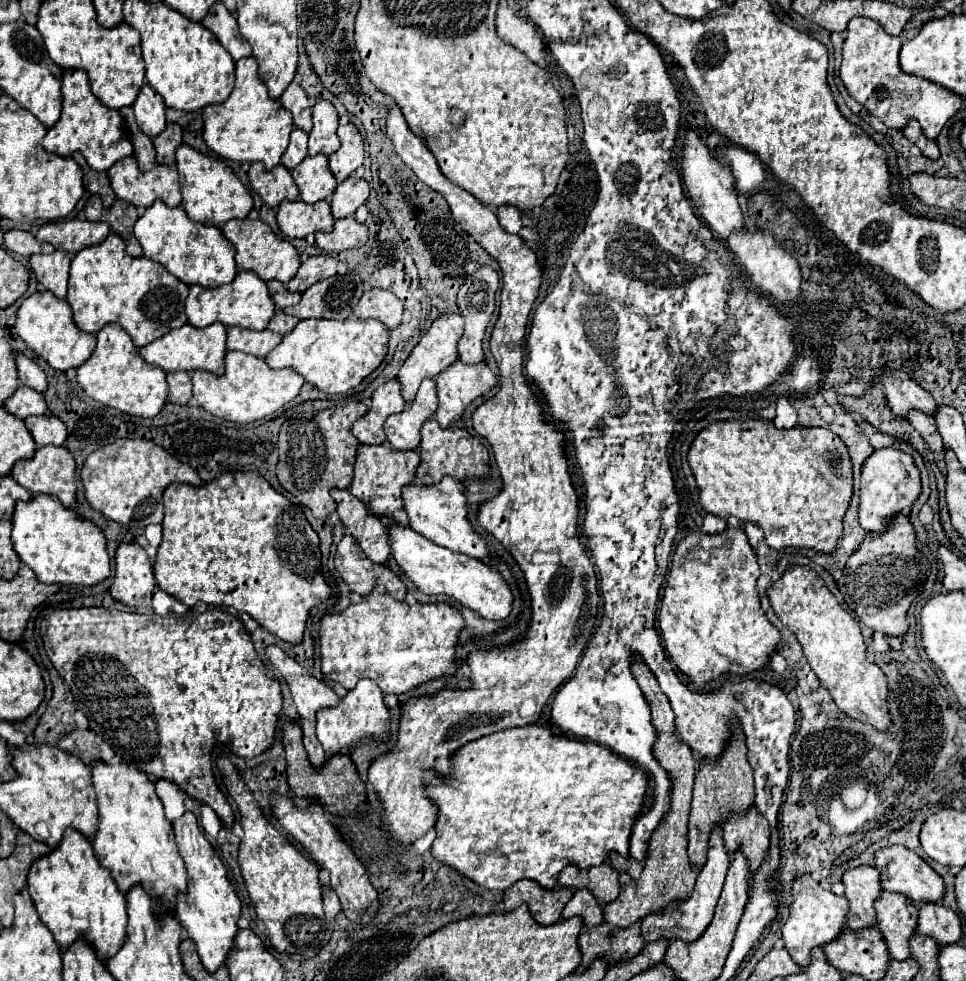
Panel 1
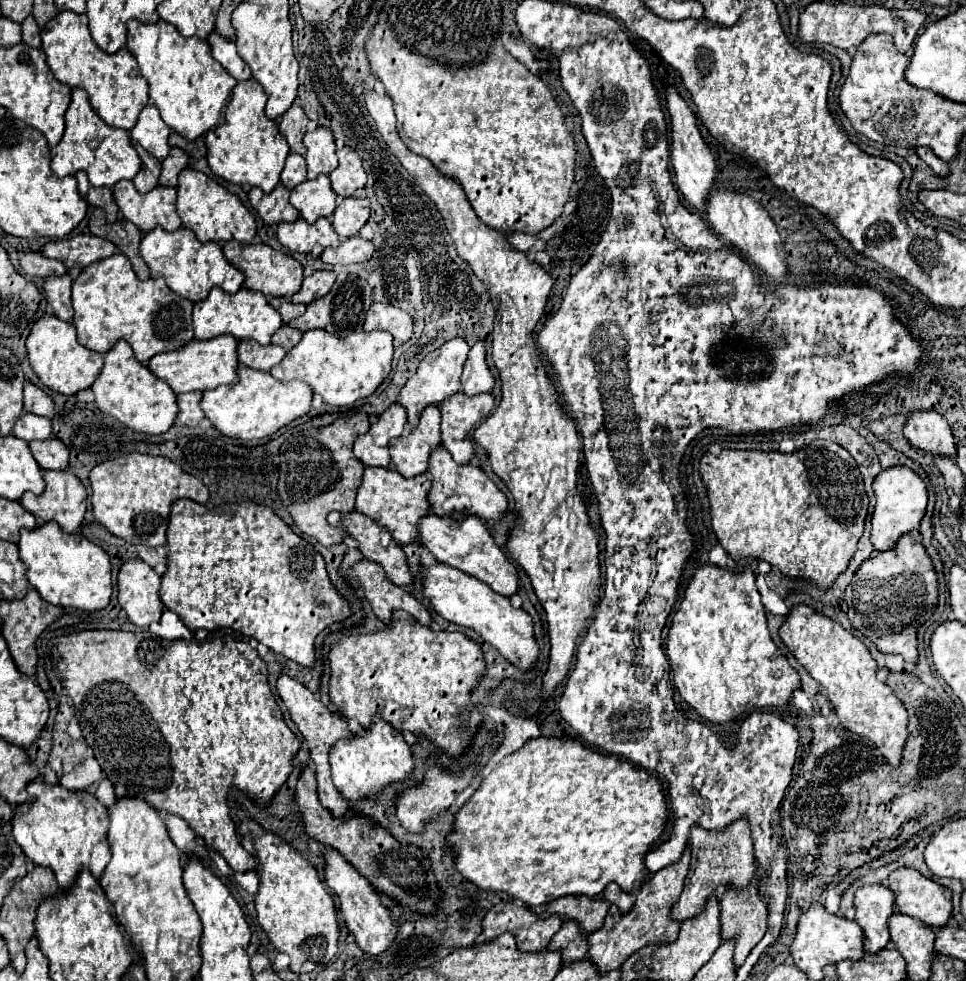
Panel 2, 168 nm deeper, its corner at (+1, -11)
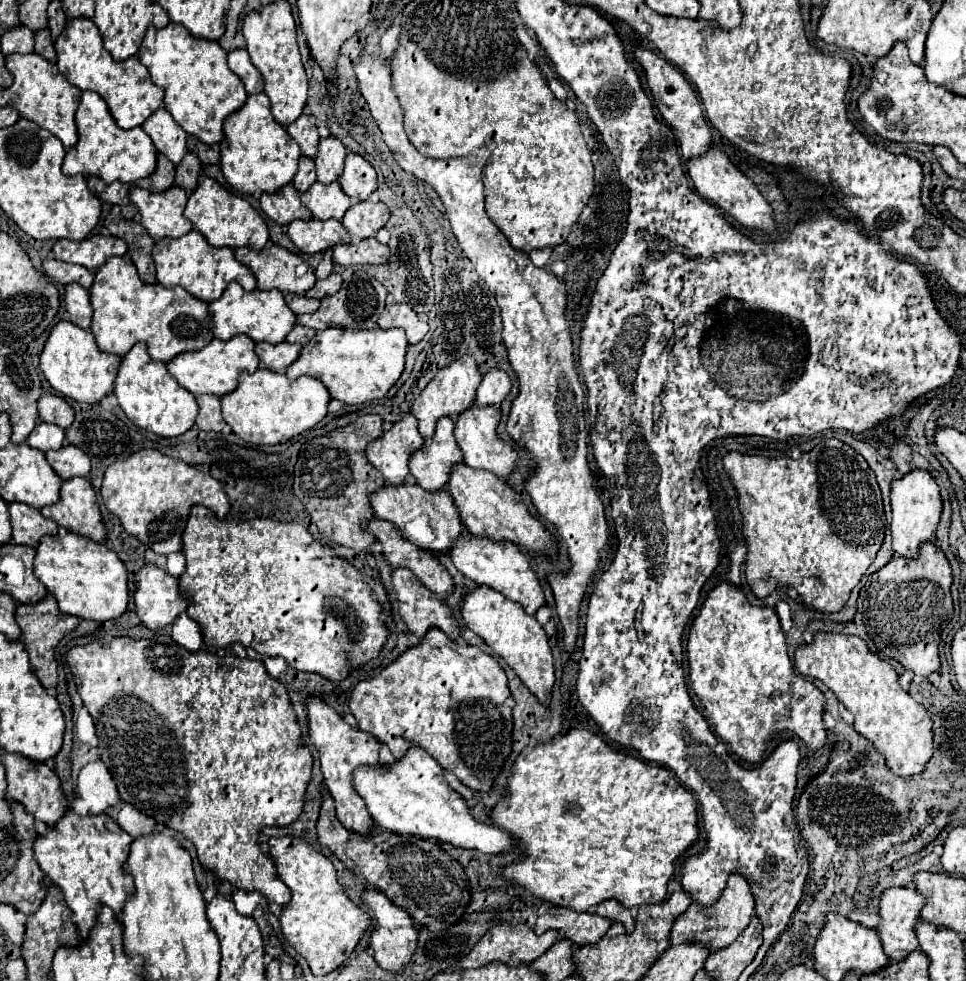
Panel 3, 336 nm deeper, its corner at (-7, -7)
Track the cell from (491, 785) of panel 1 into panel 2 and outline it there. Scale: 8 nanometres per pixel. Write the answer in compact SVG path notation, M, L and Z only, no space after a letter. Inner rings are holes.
M536 737L536 739L528 739L518 751L506 755L482 779L482 783L478 785L474 795L468 799L468 803L458 809L454 829L450 831L450 835L446 839L446 847L450 851L454 851L454 867L464 875L464 879L474 883L476 887L486 889L486 891L506 891L508 895L524 901L528 907L538 907L538 905L546 905L546 903L550 903L558 897L564 897L564 895L594 897L594 895L602 893L610 881L616 881L622 887L622 891L632 891L636 881L642 883L648 879L648 871L644 867L644 855L658 841L662 827L666 823L666 817L668 817L668 809L666 809L662 785L654 775L646 773L640 767L630 765L628 761L624 761L620 757L612 757L612 755L604 755L600 751L588 749L580 741L574 741L574 739L562 741L562 739L554 739L554 737Z

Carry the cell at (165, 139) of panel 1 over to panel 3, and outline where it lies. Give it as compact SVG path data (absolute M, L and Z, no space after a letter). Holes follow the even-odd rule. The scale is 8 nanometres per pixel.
M188 153L180 161L180 165L176 167L176 181L174 181L174 185L178 185L184 191L192 193L194 187L196 187L196 183L198 183L198 179L200 179L200 169L202 169L200 159L194 153Z

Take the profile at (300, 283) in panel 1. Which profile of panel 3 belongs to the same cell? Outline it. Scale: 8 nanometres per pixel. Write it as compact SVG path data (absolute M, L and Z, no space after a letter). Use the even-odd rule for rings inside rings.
M332 273L328 279L318 281L318 283L316 283L316 287L314 287L314 289L310 289L310 291L306 293L306 297L324 299L324 297L328 297L328 295L334 295L334 293L340 289L340 285L342 285L342 277L340 277L340 275L336 275L336 273Z

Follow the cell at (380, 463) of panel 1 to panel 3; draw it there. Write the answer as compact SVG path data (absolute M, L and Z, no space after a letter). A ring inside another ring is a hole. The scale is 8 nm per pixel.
M406 483L398 487L384 485L370 497L370 503L376 519L394 523L410 543L426 551L448 555L450 549L454 547L454 541L464 535L464 525L448 491L428 493L418 485L406 485Z

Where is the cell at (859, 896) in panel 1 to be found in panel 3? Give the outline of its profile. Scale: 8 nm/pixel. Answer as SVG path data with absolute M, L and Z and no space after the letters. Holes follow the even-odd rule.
M892 887L880 899L878 935L884 951L892 961L902 961L910 951L918 949L914 925L920 919L924 897L908 887Z

